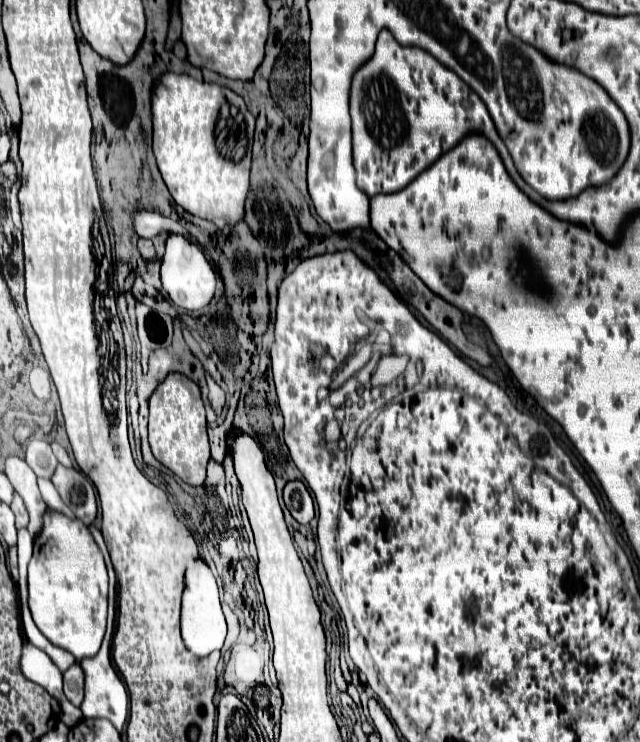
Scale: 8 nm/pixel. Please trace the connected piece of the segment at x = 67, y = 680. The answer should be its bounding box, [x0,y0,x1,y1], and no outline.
[63,662,83,706]

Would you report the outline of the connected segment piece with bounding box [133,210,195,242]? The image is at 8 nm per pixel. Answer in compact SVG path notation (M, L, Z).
M145 210L135 212L133 226L135 226L137 236L141 236L141 238L153 238L157 234L183 234L183 236L187 236L189 242L195 242L181 224L177 224L175 220L165 218L157 212L145 212Z

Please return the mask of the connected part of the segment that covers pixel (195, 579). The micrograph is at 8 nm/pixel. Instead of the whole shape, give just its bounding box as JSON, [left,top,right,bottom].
[181,558,225,656]

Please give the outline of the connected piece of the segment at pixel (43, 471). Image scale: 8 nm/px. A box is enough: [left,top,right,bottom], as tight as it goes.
[27,438,57,478]

